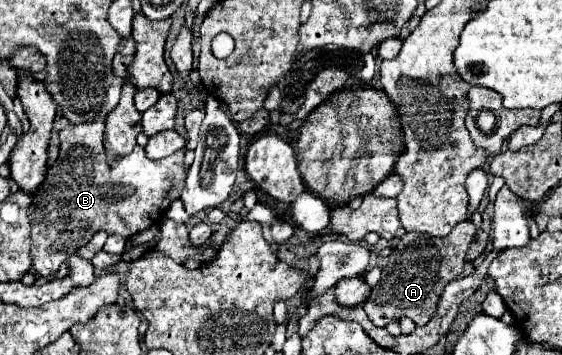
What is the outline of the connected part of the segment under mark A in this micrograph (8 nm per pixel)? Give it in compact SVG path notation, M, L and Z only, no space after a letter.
M463 221L453 227L453 231L439 239L423 233L405 233L399 245L389 255L387 265L383 267L383 277L373 287L371 297L363 303L365 313L377 327L387 327L391 321L401 321L409 317L417 325L427 325L429 319L437 311L439 297L445 285L457 279L465 265L465 255L475 239L475 225L471 221Z

